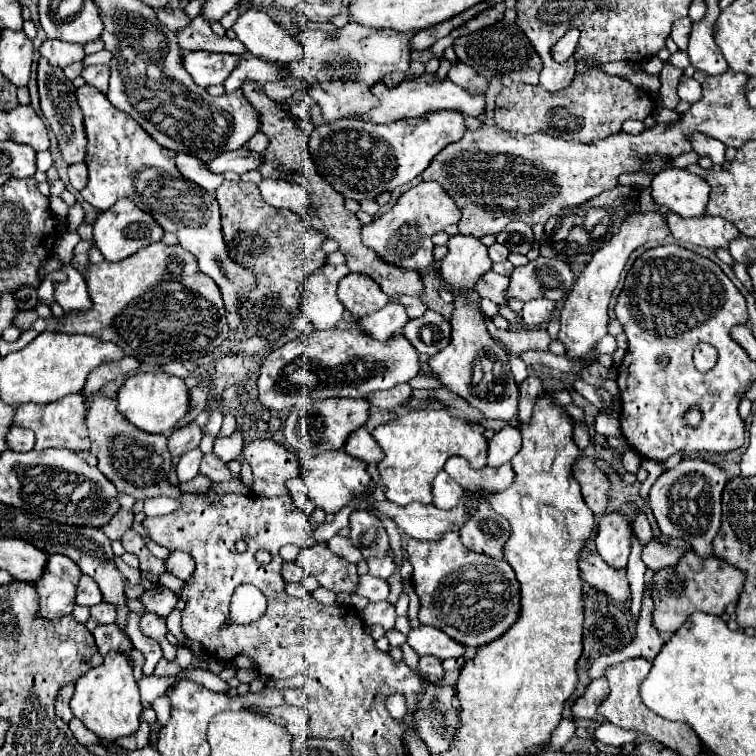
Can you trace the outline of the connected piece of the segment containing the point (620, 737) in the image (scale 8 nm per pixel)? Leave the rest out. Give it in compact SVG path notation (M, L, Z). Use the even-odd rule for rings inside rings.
M610 722L602 724L596 732L594 732L594 738L602 744L608 744L608 746L622 746L622 744L630 744L638 738L638 734L628 734L628 730L620 730L616 726L612 726Z

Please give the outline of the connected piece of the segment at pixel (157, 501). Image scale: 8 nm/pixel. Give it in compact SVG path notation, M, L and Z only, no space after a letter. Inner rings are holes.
M159 496L144 500L144 513L146 516L160 516L172 513L180 508L180 498Z

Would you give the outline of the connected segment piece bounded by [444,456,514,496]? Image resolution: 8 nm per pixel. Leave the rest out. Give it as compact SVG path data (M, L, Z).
M452 456L446 462L444 470L452 478L456 478L456 482L460 482L460 486L464 486L464 490L468 490L476 496L500 492L500 490L508 488L514 480L514 470L510 464L502 464L500 468L484 466L480 470L472 470L468 466L468 462L464 462L464 458L460 458L460 456Z

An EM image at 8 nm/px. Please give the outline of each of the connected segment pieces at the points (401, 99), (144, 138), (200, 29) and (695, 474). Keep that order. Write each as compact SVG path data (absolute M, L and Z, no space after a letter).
M422 74L420 78L412 78L412 82L400 82L394 88L386 86L384 82L378 82L372 88L372 94L380 100L380 106L372 108L366 114L356 114L352 118L362 120L362 122L372 122L372 124L390 124L390 122L396 122L396 120L418 118L422 114L438 112L438 110L460 110L462 114L468 114L468 116L484 114L484 96L482 94L480 96L470 96L468 90L462 90L460 86L450 82L450 78L440 80L432 74Z
M82 86L76 90L76 102L84 114L84 130L88 138L84 160L88 164L88 184L80 192L82 198L98 210L110 210L116 200L130 198L140 210L152 214L166 232L178 236L180 246L198 258L200 270L216 280L228 312L228 324L230 328L238 328L242 324L238 310L246 304L246 296L256 288L256 278L250 268L240 266L230 258L216 198L206 194L206 190L194 182L184 180L174 164L176 150L158 146L136 120L114 108L100 90Z
M198 14L184 30L178 34L178 44L182 50L208 50L208 52L228 52L244 56L248 50L240 40L230 40L226 36L216 36L210 22Z
M700 458L682 460L676 468L666 470L656 480L648 496L648 504L656 516L662 534L682 538L700 558L714 556L712 540L720 528L720 494L724 490L726 480L728 476L720 466Z

